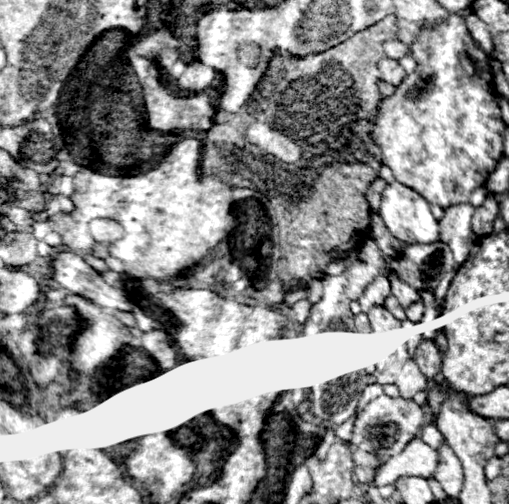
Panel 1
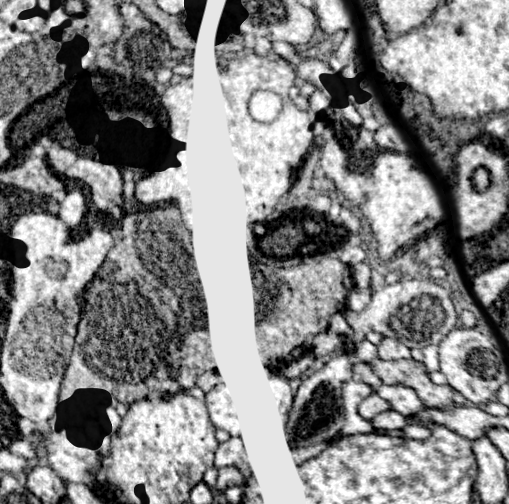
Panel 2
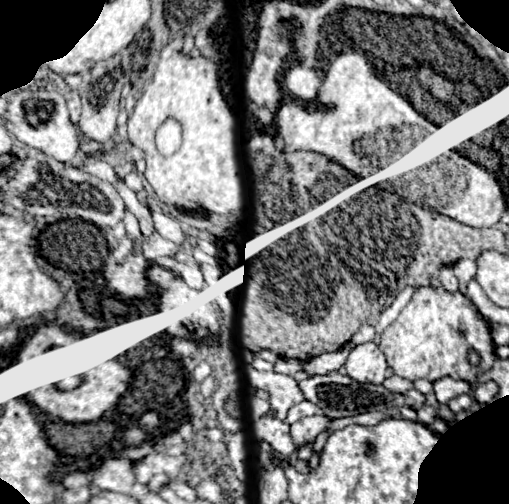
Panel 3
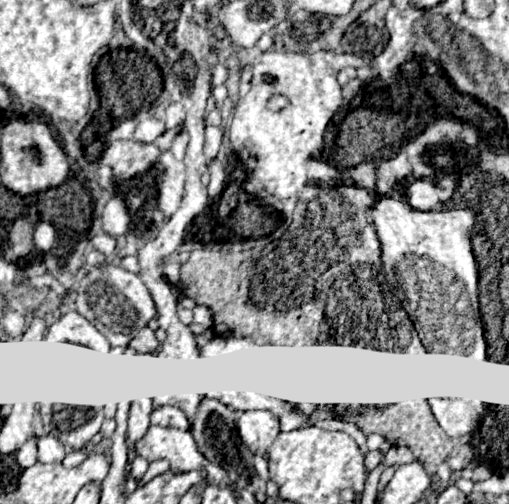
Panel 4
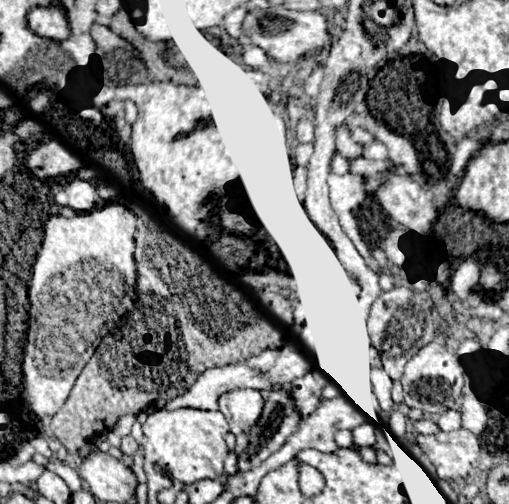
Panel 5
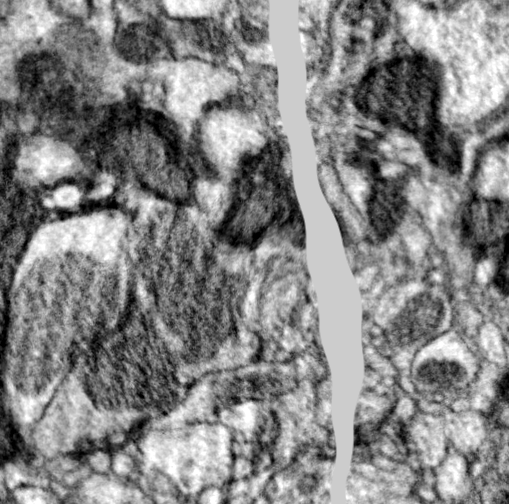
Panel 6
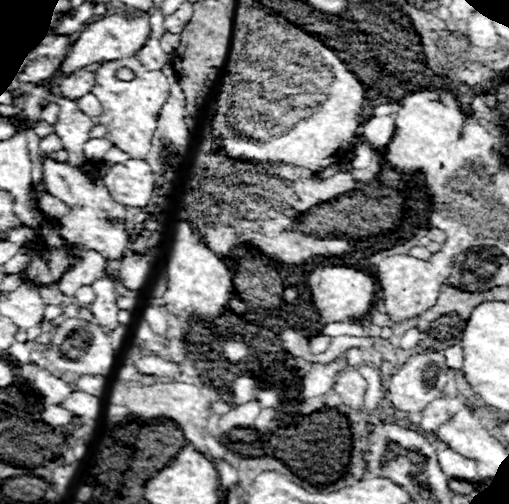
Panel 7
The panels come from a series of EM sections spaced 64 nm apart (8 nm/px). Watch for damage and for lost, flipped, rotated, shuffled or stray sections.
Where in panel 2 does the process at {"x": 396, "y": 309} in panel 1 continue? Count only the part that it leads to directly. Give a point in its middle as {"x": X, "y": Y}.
{"x": 363, "y": 372}

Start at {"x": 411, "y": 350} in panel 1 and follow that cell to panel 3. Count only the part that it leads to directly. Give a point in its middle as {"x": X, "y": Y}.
{"x": 275, "y": 431}

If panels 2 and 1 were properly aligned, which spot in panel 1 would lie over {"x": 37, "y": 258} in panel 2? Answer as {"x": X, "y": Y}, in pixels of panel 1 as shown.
{"x": 240, "y": 36}

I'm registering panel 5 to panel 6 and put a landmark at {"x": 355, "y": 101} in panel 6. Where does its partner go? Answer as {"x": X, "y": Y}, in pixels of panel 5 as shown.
{"x": 365, "y": 95}

